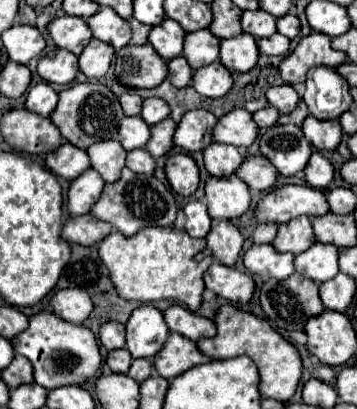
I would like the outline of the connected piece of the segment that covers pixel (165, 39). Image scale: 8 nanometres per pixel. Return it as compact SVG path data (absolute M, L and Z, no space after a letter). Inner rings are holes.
M163 19L149 33L149 43L153 45L153 49L161 57L165 57L165 61L181 55L181 51L183 51L183 39L185 39L185 31L173 19Z

